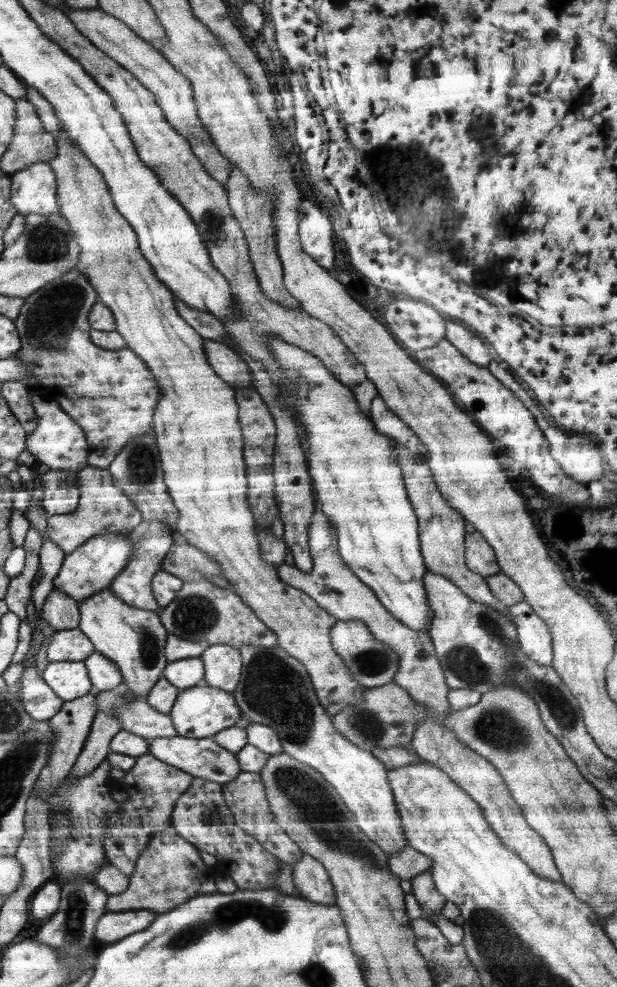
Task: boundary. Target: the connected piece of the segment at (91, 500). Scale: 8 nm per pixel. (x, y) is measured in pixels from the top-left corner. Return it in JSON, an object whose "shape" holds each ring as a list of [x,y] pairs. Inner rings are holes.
{"shape":[[[89,464],[78,471],[78,476],[80,476],[80,496],[82,496],[80,498],[80,509],[74,510],[72,513],[52,515],[47,518],[46,533],[48,533],[48,538],[55,542],[65,553],[75,552],[81,544],[83,545],[93,536],[97,536],[105,528],[109,532],[127,534],[142,522],[142,513],[136,509],[135,504],[124,494],[124,490],[115,485],[115,478],[107,468],[93,467]]]}

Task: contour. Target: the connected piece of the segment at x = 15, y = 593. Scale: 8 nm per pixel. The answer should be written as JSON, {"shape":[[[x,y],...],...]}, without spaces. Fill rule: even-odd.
{"shape":[[[27,552],[25,565],[22,572],[20,572],[20,576],[11,579],[7,588],[7,593],[3,598],[9,611],[17,614],[21,620],[26,619],[27,616],[26,605],[33,592],[32,581],[38,572],[38,567],[39,555]]]}

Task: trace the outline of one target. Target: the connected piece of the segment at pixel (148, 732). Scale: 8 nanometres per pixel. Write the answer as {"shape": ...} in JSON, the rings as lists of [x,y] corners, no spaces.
{"shape":[[[118,690],[99,691],[95,696],[98,711],[112,711],[122,729],[146,738],[172,738],[178,736],[169,714],[151,708],[146,700],[125,701]]]}

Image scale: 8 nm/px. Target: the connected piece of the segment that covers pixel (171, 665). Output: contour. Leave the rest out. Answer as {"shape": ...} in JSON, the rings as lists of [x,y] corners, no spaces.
{"shape":[[[200,657],[180,659],[167,663],[163,670],[163,677],[179,688],[189,689],[200,682],[204,676],[203,660]]]}

